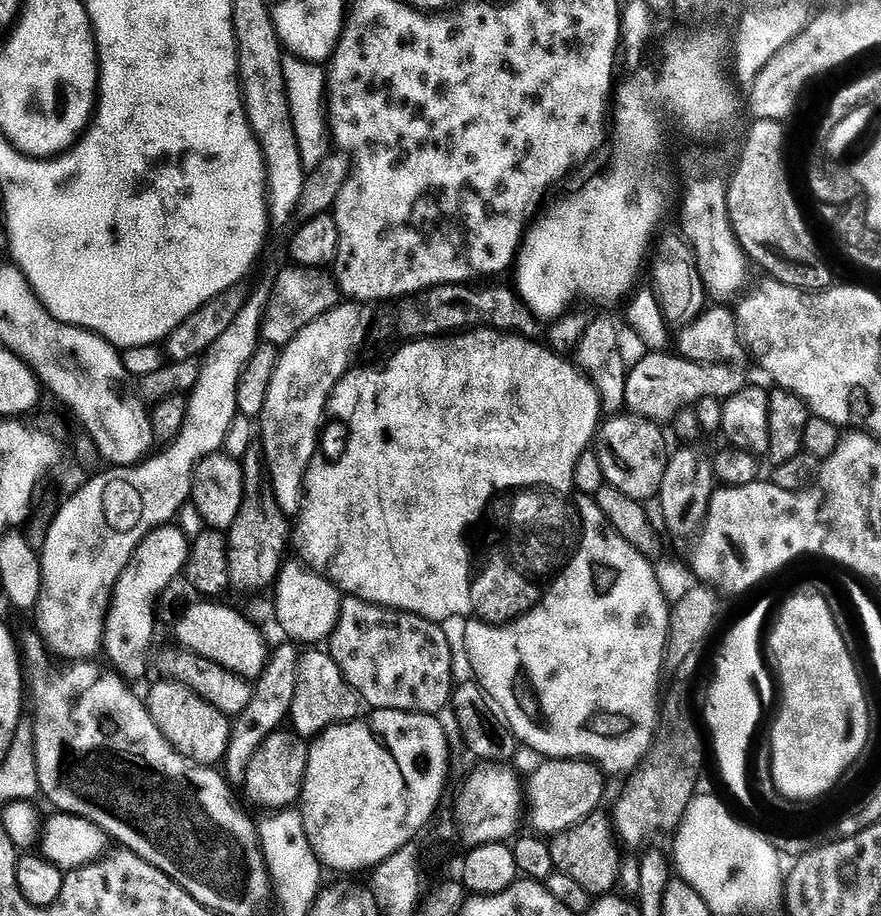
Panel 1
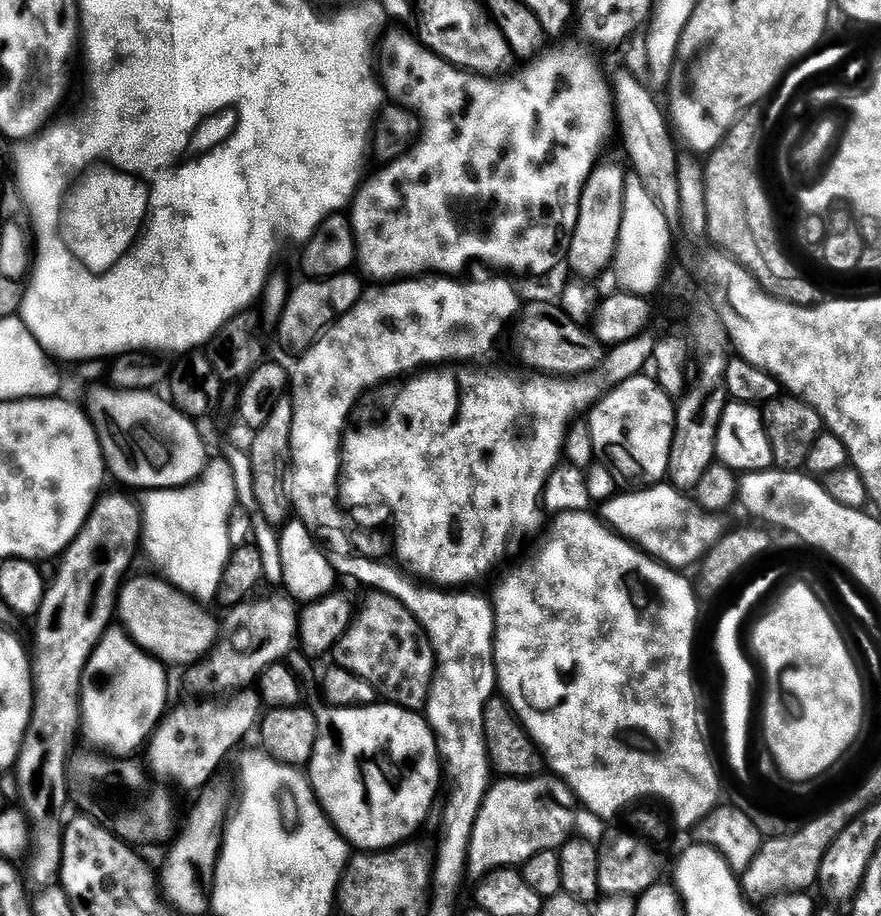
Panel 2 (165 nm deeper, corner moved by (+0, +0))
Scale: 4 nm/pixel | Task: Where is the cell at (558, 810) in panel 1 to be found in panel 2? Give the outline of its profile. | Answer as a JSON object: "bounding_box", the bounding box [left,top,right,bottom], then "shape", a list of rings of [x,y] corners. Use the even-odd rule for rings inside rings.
{"bounding_box":[468,775,578,868],"shape":[[[540,775],[509,776],[489,784],[469,840],[468,864],[472,868],[520,866],[539,852],[559,849],[573,835],[578,815],[576,797],[555,775]]]}

